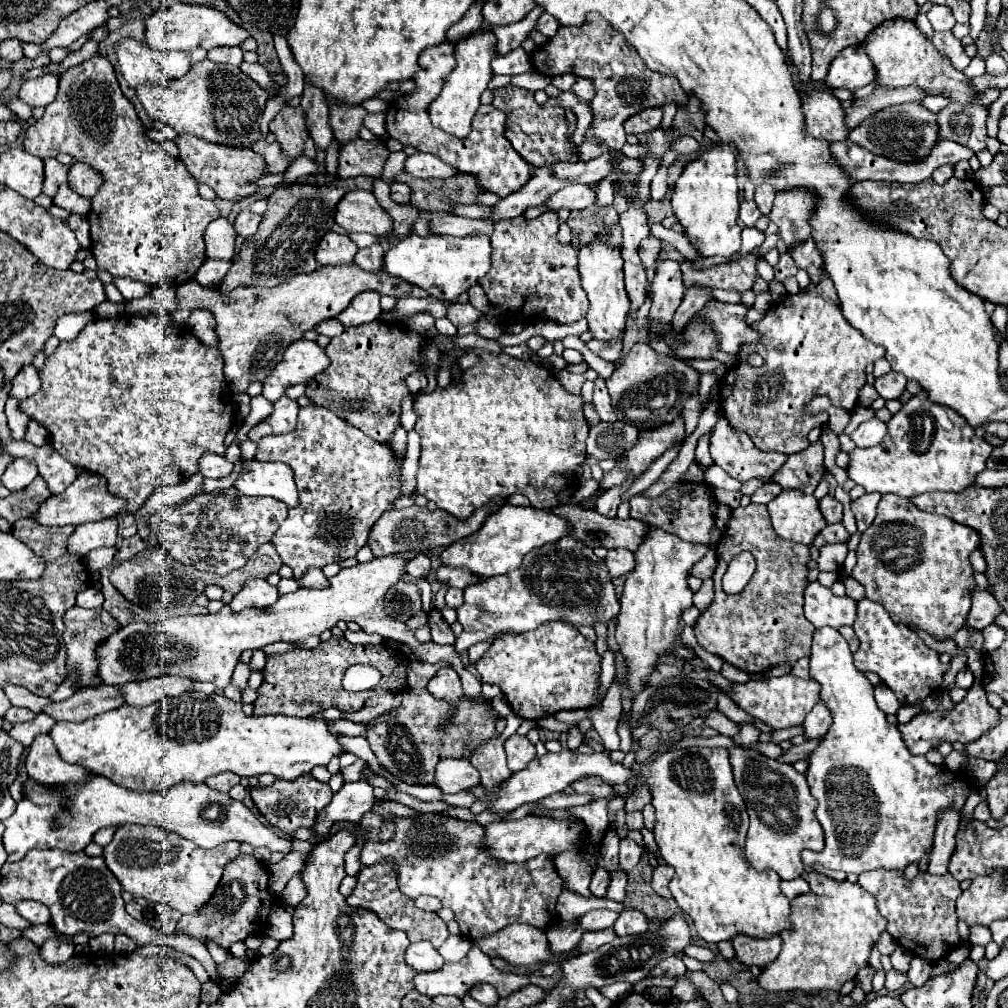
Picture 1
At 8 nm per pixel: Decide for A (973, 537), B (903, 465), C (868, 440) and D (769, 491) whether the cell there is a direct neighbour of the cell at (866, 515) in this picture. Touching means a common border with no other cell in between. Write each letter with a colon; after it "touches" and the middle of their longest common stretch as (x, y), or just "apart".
A: touches (875, 514)
B: touches (873, 492)
C: apart
D: apart

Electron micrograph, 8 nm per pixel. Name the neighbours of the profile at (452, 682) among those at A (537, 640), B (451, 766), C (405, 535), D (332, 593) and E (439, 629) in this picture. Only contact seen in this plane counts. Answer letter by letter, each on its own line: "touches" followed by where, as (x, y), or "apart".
A: apart
B: apart
C: apart
D: touches (459, 678)
E: apart

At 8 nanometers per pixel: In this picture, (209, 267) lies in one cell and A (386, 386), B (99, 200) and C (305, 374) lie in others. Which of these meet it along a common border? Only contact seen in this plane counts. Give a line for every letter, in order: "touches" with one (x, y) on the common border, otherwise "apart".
A: apart
B: touches (198, 268)
C: apart

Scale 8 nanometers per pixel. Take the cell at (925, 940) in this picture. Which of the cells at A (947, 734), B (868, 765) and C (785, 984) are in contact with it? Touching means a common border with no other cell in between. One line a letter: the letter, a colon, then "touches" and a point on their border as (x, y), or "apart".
A: apart
B: touches (881, 869)
C: touches (875, 903)

